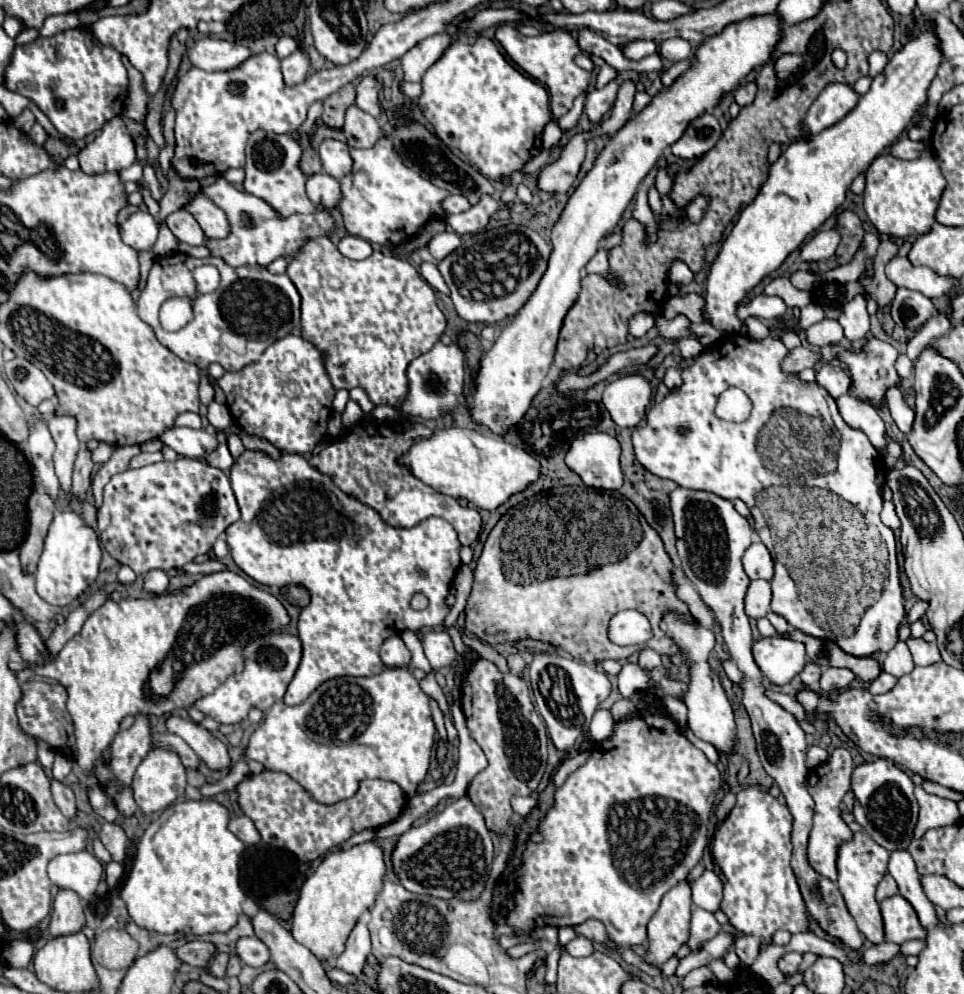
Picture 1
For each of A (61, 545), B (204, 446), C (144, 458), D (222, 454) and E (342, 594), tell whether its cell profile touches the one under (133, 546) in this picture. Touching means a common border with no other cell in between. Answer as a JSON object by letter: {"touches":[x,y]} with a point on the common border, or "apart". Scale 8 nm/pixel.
{"A":{"touches":[99,541]},"B":{"touches":[189,457]},"C":{"touches":[146,465]},"D":{"touches":[214,466]},"E":{"touches":[236,503]}}

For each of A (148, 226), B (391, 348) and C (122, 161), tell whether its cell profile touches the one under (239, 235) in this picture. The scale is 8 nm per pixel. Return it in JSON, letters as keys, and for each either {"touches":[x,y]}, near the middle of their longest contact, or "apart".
{"A":"apart","B":{"touches":[305,240]},"C":"apart"}

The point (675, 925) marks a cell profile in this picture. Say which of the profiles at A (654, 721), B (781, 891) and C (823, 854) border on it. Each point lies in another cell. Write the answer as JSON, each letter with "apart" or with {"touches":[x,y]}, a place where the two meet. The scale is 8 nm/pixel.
{"A":{"touches":[658,908]},"B":"apart","C":"apart"}

